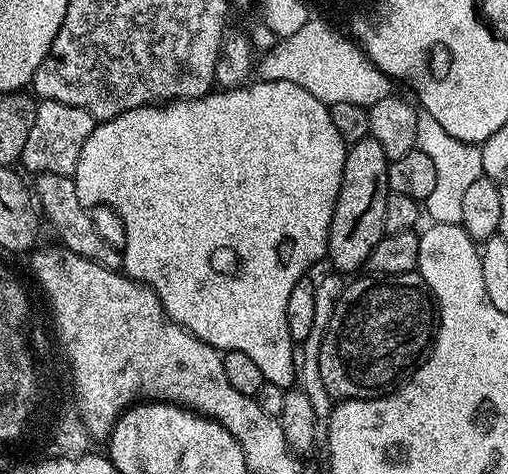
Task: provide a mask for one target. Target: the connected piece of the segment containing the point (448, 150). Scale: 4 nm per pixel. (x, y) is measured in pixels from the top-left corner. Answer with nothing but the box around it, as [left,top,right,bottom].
[417,114,483,224]

